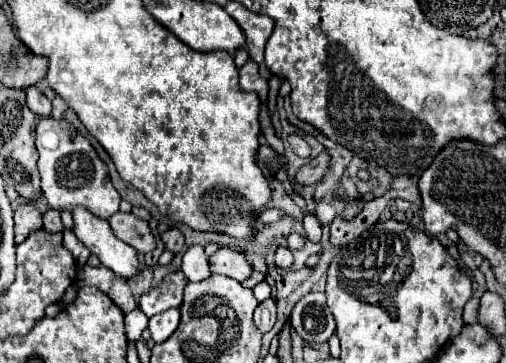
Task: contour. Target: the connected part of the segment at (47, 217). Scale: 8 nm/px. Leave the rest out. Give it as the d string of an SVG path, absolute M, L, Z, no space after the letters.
M44 212L42 214L42 224L50 233L63 232L65 229L60 222L60 212Z

